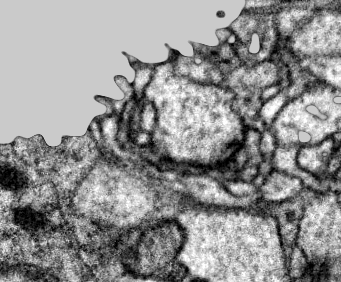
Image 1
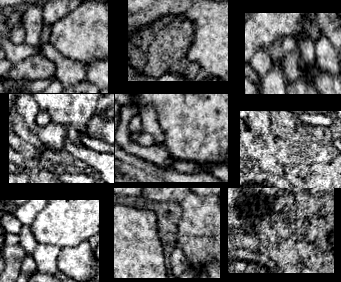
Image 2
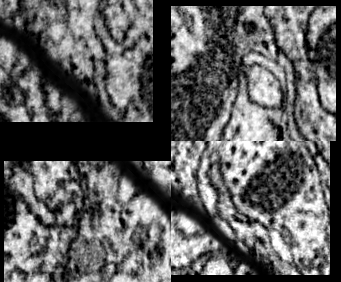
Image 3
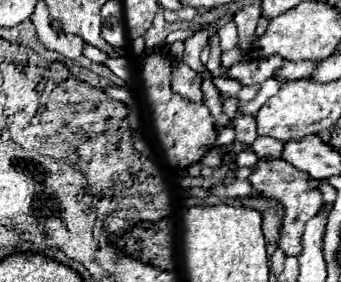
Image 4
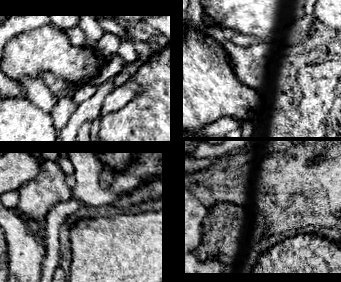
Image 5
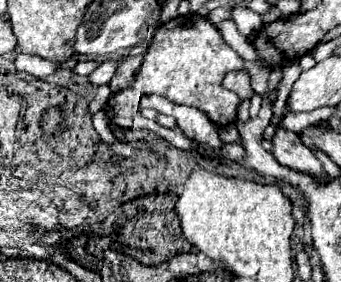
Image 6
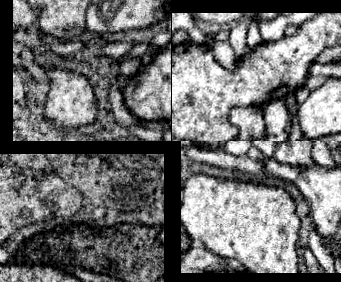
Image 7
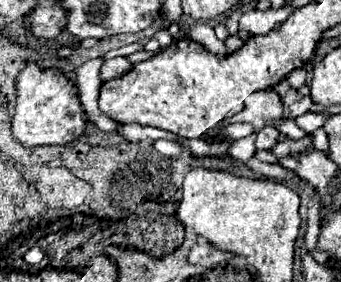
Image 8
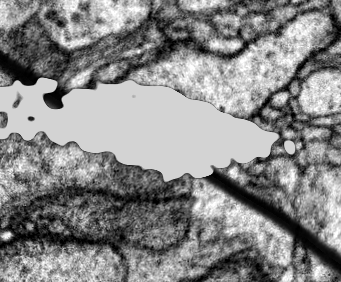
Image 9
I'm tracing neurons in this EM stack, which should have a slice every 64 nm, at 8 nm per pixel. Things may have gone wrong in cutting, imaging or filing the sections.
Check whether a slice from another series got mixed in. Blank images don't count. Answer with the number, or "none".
3

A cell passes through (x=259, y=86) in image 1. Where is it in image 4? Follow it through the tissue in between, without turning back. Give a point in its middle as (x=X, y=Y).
(x=252, y=72)

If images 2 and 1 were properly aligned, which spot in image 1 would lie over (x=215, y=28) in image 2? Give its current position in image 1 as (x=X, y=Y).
(x=202, y=234)

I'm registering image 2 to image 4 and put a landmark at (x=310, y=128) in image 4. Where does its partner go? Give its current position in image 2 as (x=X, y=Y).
(x=83, y=232)

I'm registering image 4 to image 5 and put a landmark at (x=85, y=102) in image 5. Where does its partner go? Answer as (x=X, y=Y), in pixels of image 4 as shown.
(x=234, y=93)

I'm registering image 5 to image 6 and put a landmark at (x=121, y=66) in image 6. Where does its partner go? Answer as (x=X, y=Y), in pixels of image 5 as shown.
(x=256, y=54)

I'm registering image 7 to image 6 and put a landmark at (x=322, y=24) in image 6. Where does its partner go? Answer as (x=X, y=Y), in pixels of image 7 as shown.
(x=302, y=52)

